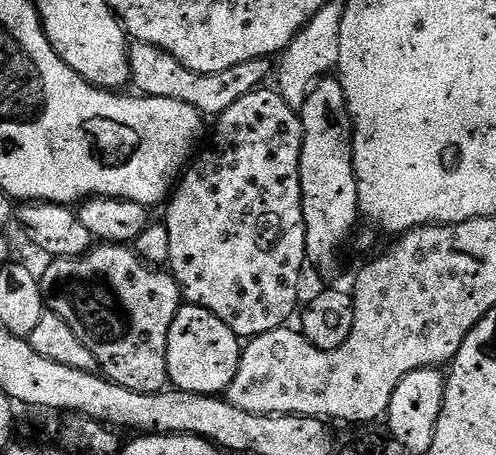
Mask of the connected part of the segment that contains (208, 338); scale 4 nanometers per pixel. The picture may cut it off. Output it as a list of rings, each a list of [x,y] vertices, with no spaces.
[[[183,304],[177,310],[167,336],[167,372],[169,381],[176,389],[192,394],[221,396],[228,391],[231,380],[239,368],[243,349],[242,339],[237,337],[219,316],[199,308]]]

